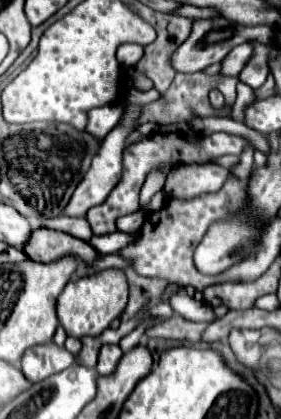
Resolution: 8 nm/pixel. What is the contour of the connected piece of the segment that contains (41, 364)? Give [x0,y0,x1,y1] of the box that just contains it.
[21,342,75,382]

